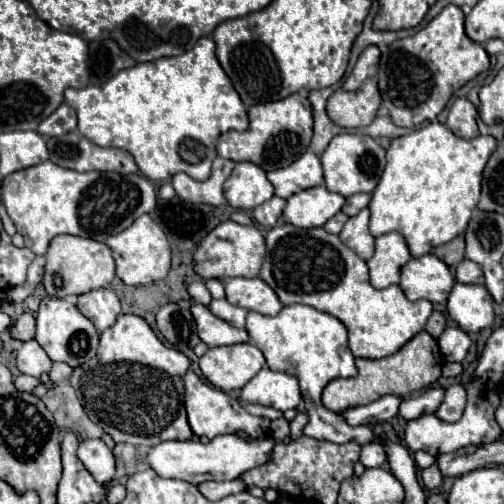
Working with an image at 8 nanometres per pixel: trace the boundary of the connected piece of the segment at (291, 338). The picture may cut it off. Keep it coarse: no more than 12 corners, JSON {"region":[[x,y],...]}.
{"region":[[309,305],[249,313],[271,371],[297,377],[305,435],[377,439],[321,407],[329,381],[357,375],[347,329]]}

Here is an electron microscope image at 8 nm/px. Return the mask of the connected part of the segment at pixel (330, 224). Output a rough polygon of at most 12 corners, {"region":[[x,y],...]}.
{"region":[[337,213],[325,223],[325,231],[339,233],[349,217]]}

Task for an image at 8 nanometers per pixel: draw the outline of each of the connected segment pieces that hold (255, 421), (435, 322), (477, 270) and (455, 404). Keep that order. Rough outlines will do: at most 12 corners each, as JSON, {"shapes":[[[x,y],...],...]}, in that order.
{"shapes":[[[191,369],[185,409],[197,437],[245,431],[269,435],[269,419],[247,413],[237,399]],[[433,311],[425,331],[433,337],[443,333],[447,319],[441,311]],[[469,259],[457,265],[459,283],[483,285],[481,267]],[[463,385],[447,387],[435,415],[453,423],[465,409]]]}

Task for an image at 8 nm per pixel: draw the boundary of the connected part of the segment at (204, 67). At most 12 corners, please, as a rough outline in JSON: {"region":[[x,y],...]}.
{"region":[[211,37],[65,89],[151,181],[207,179],[247,109]]}

